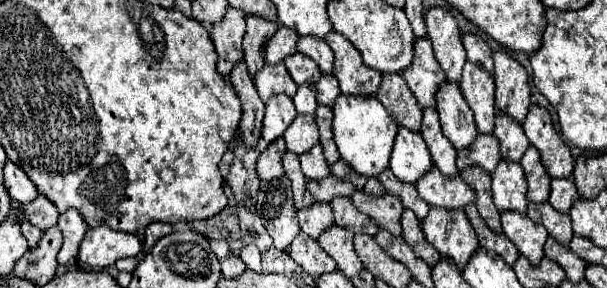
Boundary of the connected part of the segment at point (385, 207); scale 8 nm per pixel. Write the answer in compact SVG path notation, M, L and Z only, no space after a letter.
M353 193L351 197L357 211L371 217L379 229L389 231L393 237L401 237L401 213L403 205L393 195L365 197L363 193Z

